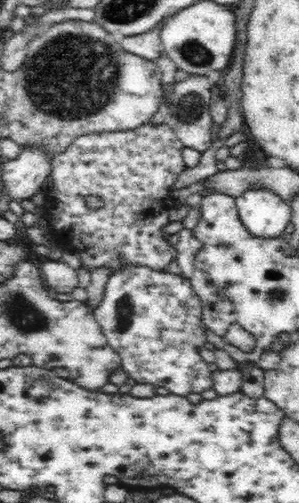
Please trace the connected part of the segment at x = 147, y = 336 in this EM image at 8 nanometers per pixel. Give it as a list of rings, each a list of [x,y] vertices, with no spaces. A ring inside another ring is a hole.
[[[125,264],[111,272],[103,299],[94,309],[94,316],[108,345],[118,353],[122,368],[136,383],[166,387],[171,394],[186,397],[212,388],[214,368],[205,363],[200,349],[206,343],[206,325],[202,320],[203,304],[190,281],[182,275],[157,271],[143,265]]]

